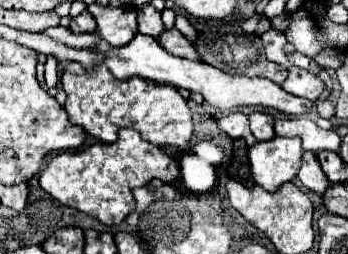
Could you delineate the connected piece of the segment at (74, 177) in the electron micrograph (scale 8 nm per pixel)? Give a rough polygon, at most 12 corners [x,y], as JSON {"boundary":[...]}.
{"boundary":[[134,128],[60,152],[40,186],[106,226],[132,188],[174,182],[178,164]]}

